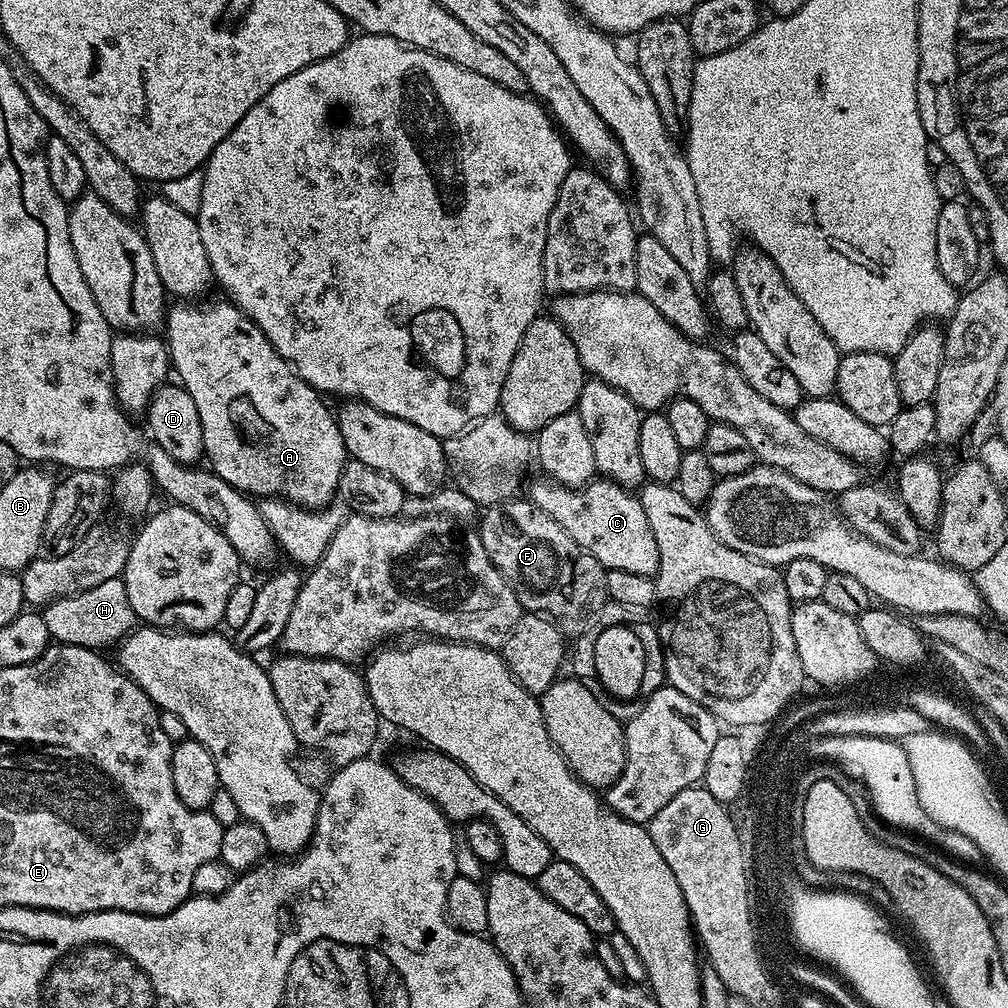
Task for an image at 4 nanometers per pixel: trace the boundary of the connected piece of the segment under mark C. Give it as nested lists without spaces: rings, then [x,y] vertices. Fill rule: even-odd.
[[[540,478],[532,488],[530,499],[605,570],[630,570],[630,574],[655,577],[660,565],[658,542],[654,542],[654,530],[646,522],[646,510],[642,510],[639,495],[607,478],[593,479],[582,488],[567,488],[565,484]]]

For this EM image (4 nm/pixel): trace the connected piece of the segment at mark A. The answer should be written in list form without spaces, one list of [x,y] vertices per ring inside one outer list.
[[[176,302],[167,309],[166,312],[166,343],[168,345],[168,359],[173,373],[176,372],[179,383],[194,398],[194,406],[198,406],[198,418],[202,421],[202,442],[204,443],[204,456],[210,465],[211,471],[218,474],[230,486],[234,486],[239,492],[247,494],[252,498],[279,498],[288,501],[289,504],[295,504],[298,508],[307,508],[309,510],[319,510],[333,503],[338,496],[338,478],[342,478],[344,463],[350,457],[348,451],[344,449],[342,434],[338,430],[338,422],[333,409],[328,409],[328,404],[323,395],[311,388],[306,381],[298,375],[292,365],[287,364],[274,350],[274,346],[262,334],[262,330],[248,315],[237,308],[231,302],[224,304],[200,304],[204,302]]]

